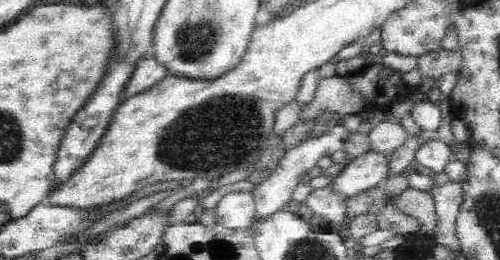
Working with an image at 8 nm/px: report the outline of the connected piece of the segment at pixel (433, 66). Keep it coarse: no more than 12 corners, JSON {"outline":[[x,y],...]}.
{"outline":[[439,48],[416,57],[417,72],[439,78],[457,72],[460,50]]}

